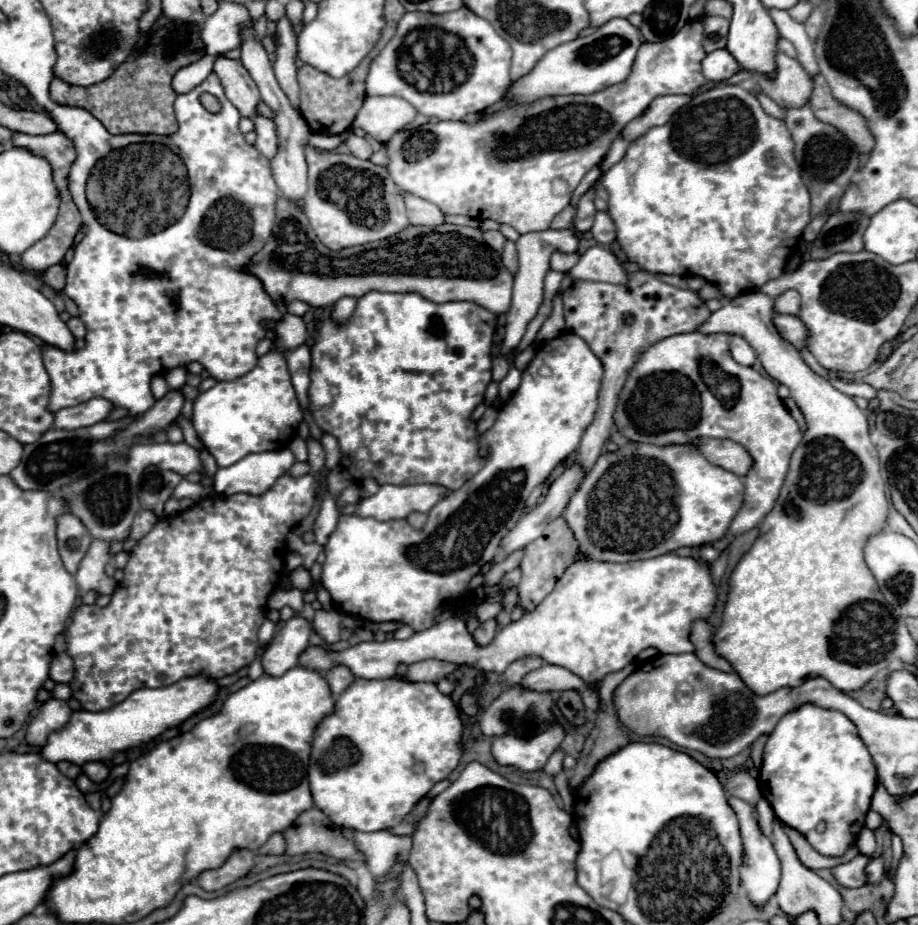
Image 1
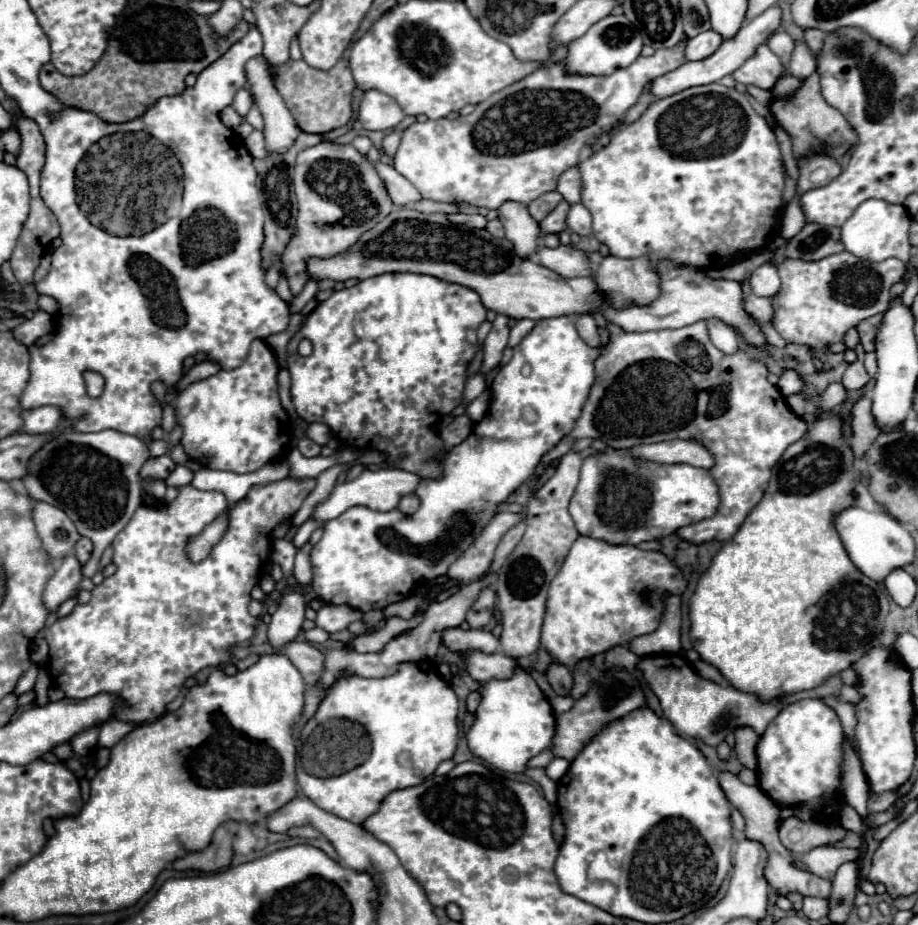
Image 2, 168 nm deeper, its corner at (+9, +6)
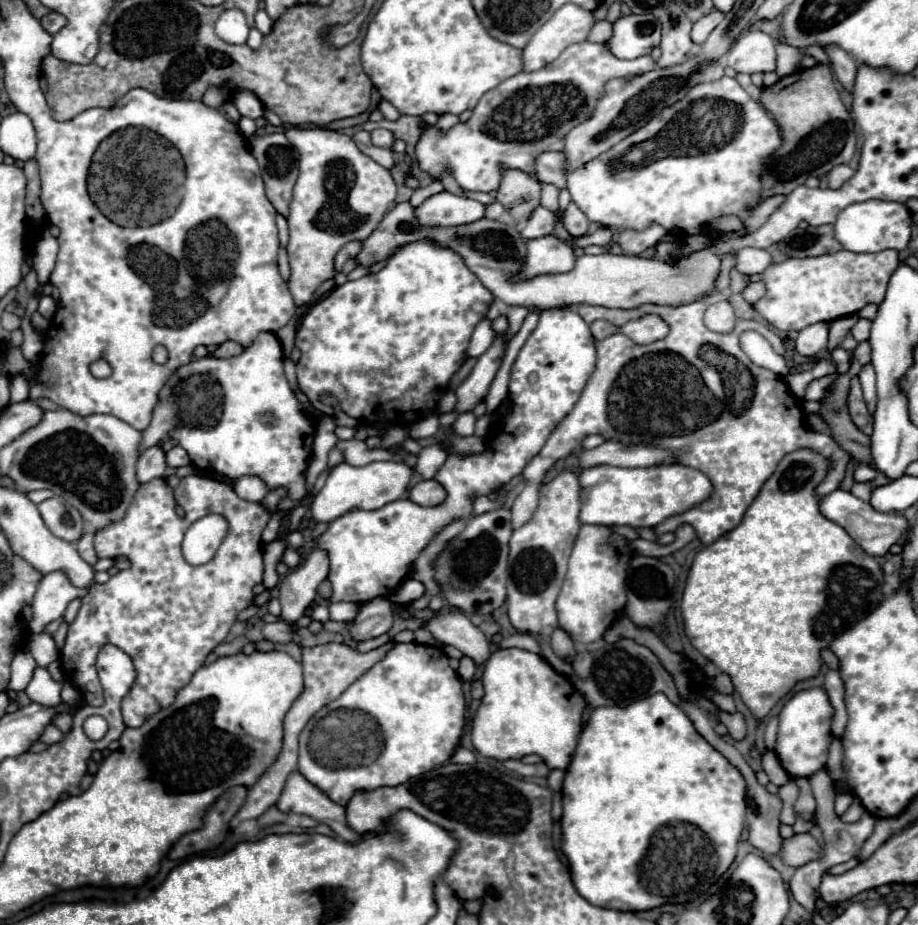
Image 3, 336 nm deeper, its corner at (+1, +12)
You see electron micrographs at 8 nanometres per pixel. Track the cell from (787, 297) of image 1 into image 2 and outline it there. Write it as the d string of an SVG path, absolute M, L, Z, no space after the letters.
M763 264L751 274L751 290L755 296L761 298L773 298L779 292L781 280L777 274L777 268L771 264Z

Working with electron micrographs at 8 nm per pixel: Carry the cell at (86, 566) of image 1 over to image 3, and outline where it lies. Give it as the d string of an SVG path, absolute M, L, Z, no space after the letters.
M51 572L51 574L43 576L37 586L37 592L33 596L33 602L31 602L33 616L27 622L29 632L31 634L43 632L43 628L49 622L53 622L65 614L67 604L75 598L81 598L81 590L75 588L67 580L67 576L63 576L63 572Z

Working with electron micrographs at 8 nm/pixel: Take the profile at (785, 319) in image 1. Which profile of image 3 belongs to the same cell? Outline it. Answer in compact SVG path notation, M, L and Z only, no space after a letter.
M749 282L741 294L743 294L745 302L755 304L763 296L763 292L765 292L765 284L763 282Z

